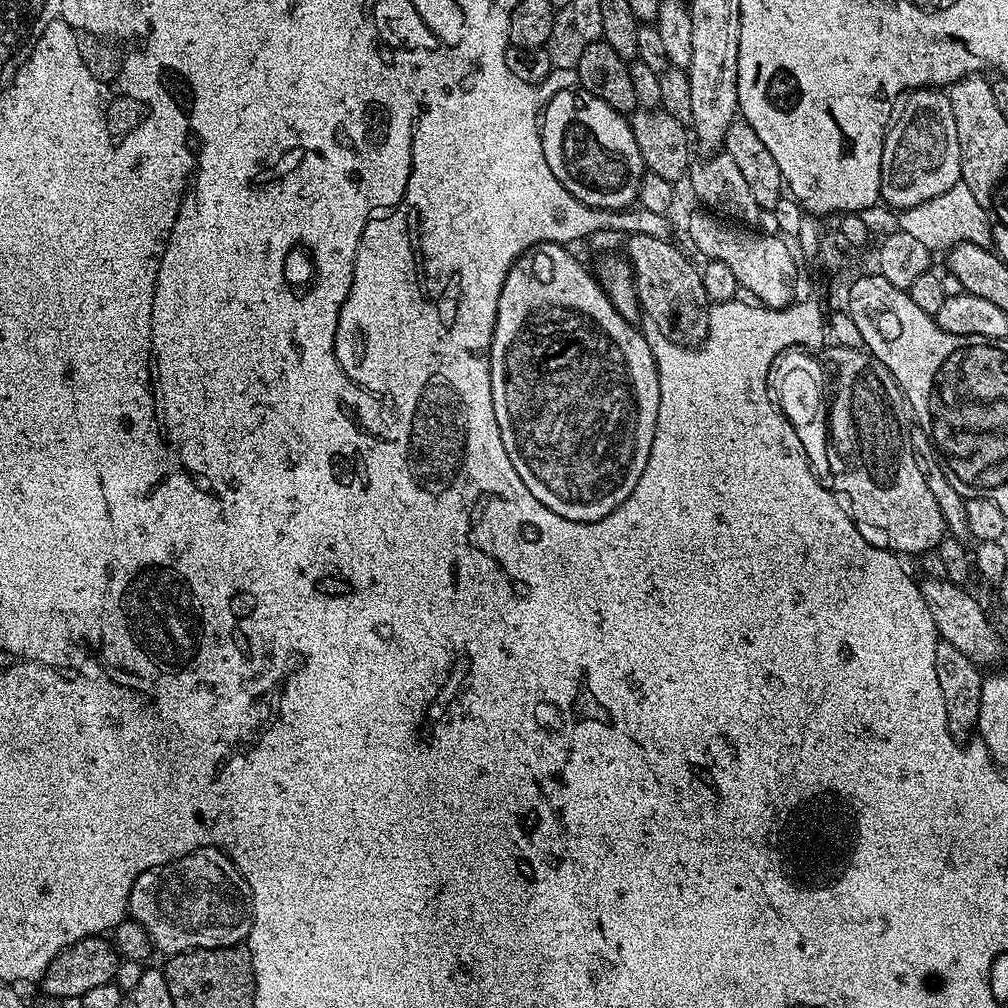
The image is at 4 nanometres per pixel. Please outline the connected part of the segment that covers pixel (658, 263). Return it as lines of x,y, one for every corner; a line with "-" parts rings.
645,230
627,237
628,253
626,259
636,275
636,296
640,299
640,311
647,319
658,322
658,326
676,344
696,346
708,337
708,309
710,301
704,289
704,278
699,267
695,268
674,245
660,236
651,236

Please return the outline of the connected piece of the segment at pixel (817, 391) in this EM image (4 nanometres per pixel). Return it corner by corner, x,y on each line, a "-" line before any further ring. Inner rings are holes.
798,344
786,346
786,350
782,352
774,365
775,370
768,373
768,385
765,387
765,399
772,404
774,410
779,411
785,424
792,428
799,450
802,450
803,455
808,456
806,460
816,460
816,452
824,448
824,412
820,412
820,408
824,408
826,369
817,357
815,360
812,356
815,355
810,354
810,350
806,347

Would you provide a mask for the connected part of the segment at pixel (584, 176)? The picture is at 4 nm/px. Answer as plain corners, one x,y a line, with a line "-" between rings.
561,87
559,91
553,94
549,104
547,101
543,105
540,122
542,150
546,154
546,162
550,162
550,170
554,170
554,178
558,178
564,189
578,198
578,202
591,208
627,210
633,207
637,203
646,169
642,150
638,150
638,142
634,142
629,117
606,106
602,98
589,92
566,87

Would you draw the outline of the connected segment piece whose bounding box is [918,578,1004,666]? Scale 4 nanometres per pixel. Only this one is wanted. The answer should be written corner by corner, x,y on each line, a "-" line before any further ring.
924,578
918,587
922,594
922,602
926,602
926,610
930,610
930,618
934,618
936,635
941,641
966,654
976,665
992,664
1004,652
1004,644
996,633
994,625
988,621
984,608
971,596
967,587
952,584
949,580

